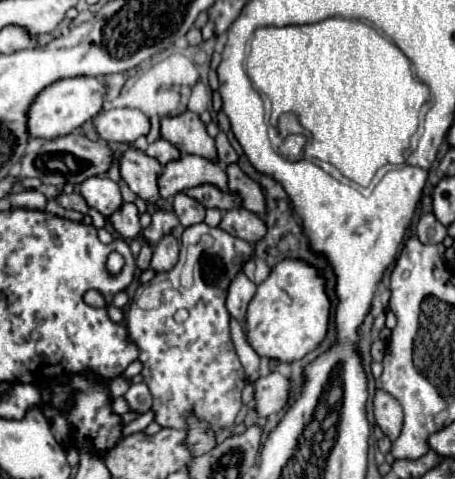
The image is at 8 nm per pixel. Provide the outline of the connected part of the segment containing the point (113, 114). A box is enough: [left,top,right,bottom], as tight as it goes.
[92,109,150,143]

